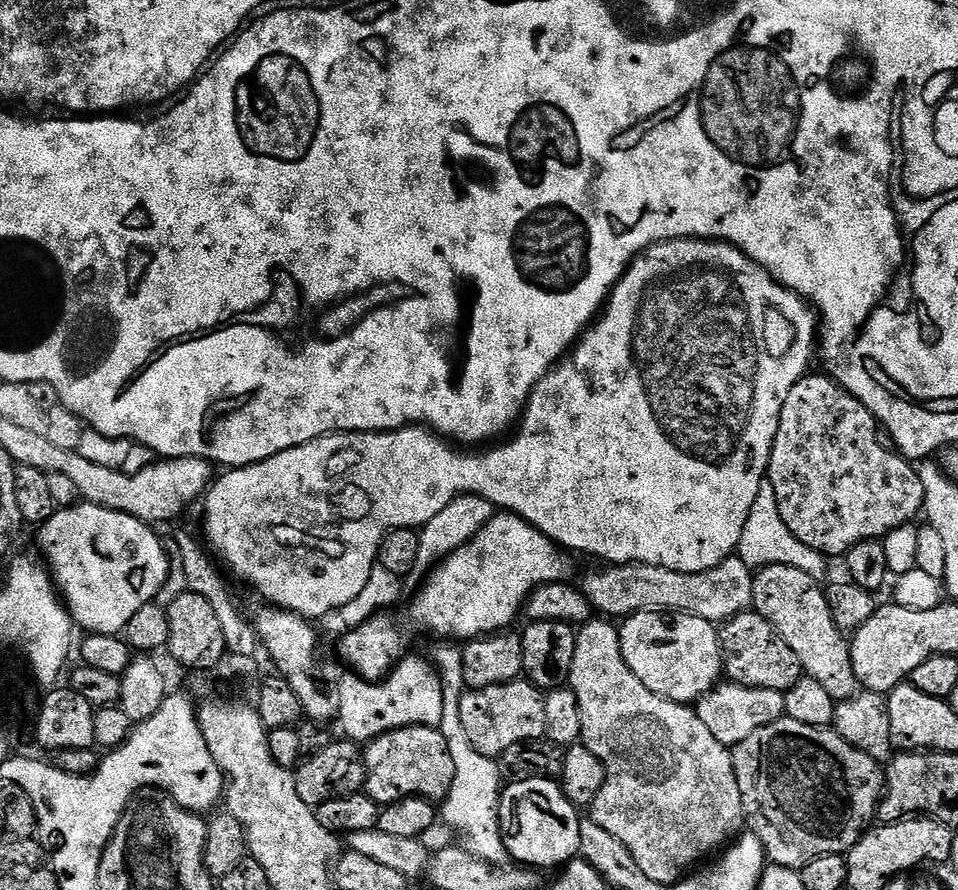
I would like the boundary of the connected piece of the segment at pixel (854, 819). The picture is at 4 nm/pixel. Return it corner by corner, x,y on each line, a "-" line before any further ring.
783,715
754,730
731,753
747,831
762,842
764,855
772,864
799,870
806,862
822,858
822,854
846,854
876,820
876,810
886,787
885,769
881,761
850,746
831,727
806,726
806,722
794,722
794,718

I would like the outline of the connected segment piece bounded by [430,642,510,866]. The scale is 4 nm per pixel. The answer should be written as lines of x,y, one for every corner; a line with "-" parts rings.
452,642
437,644
440,645
430,653
430,656
437,672
440,673
440,679
444,681
442,722
439,729
444,733
446,746
450,746
450,758
454,758
454,779
441,803
440,818
453,829
461,847
464,847
468,853
474,854
479,860
502,866
510,858
502,842
500,828
500,793
502,791
500,772
502,773
502,768
493,757
478,754
478,750
470,746
470,738
466,738
466,730
462,730
462,714
458,714
460,698
465,691
461,649

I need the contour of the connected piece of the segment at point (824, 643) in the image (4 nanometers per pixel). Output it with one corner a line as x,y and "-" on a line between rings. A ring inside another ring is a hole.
771,564
753,575
752,608
759,616
766,618
766,622
778,630
786,646
798,654
803,675
814,678
814,682
822,685
830,698
839,702
855,696
858,685
849,641
834,622
830,602
826,602
826,594
820,583
817,577
806,574
806,570

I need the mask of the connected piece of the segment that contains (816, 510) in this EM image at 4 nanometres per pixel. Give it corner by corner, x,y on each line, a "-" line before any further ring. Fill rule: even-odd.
827,374
812,375
804,375
790,390
790,394
786,394
786,402
782,402
778,434
774,438
774,446
770,450
770,462
768,463
766,478
770,482
770,486
774,486
774,494
778,498
778,514
782,514
782,522
786,522
786,530
790,530
790,534
794,534
794,538
798,538
798,542
802,542
807,548
814,549
815,552
823,552
825,557
843,557
858,542
879,540
890,530
903,524
913,523
917,519
915,516
919,517
924,507
924,491
922,490
919,471
905,457
901,456
899,451
893,450
887,443
884,445
880,441
882,429
877,424
874,414
870,414
870,410
866,410
866,406
854,394
846,391
831,376

